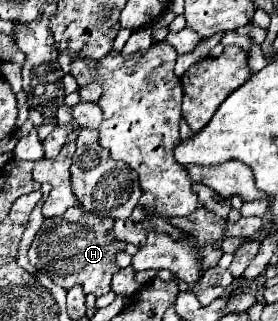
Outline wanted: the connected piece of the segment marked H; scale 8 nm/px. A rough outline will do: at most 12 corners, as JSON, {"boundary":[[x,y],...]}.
{"boundary":[[79,204],[45,218],[29,260],[65,290],[103,296],[125,244]]}

